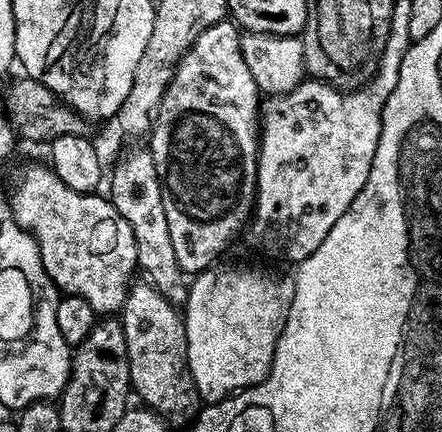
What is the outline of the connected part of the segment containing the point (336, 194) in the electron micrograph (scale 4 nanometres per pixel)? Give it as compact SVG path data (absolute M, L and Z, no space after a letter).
M393 19L376 72L361 89L343 93L324 81L305 79L294 91L263 102L258 122L256 203L242 233L250 248L276 261L299 263L322 247L330 227L346 215L370 179L384 105L398 83L402 59L411 44L408 20Z

